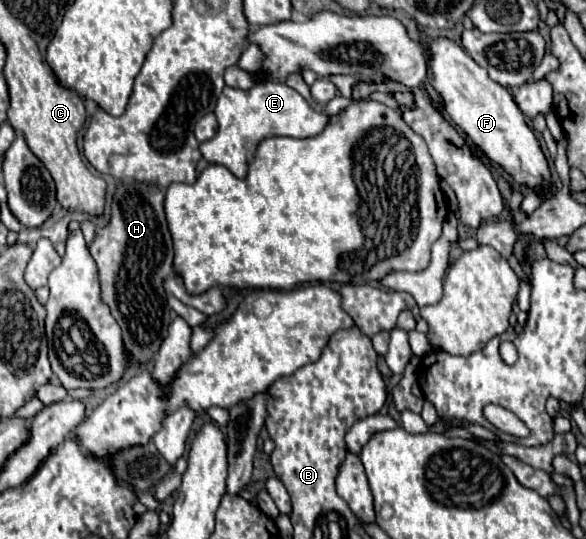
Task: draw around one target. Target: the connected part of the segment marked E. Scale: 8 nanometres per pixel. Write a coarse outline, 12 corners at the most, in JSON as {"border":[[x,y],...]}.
{"border":[[286,83],[226,87],[208,163],[244,177],[274,135],[316,137],[330,123]]}

